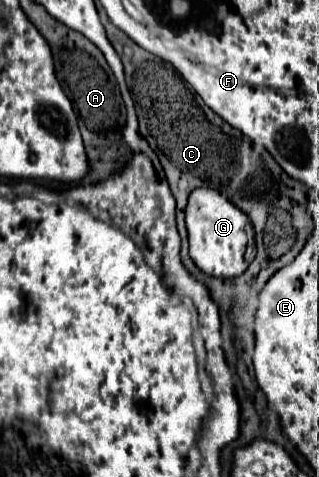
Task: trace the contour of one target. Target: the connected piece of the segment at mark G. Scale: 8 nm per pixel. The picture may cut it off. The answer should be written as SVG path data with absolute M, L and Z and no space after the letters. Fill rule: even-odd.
M195 189L189 195L189 203L185 209L185 221L189 231L189 255L195 265L211 277L219 279L235 279L247 269L247 245L251 237L251 219L229 203L215 189ZM249 231L249 235L247 235Z

